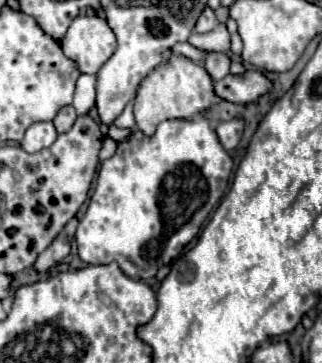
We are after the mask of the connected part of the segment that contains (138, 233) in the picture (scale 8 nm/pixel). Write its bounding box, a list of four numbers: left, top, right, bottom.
[76,116,232,280]

